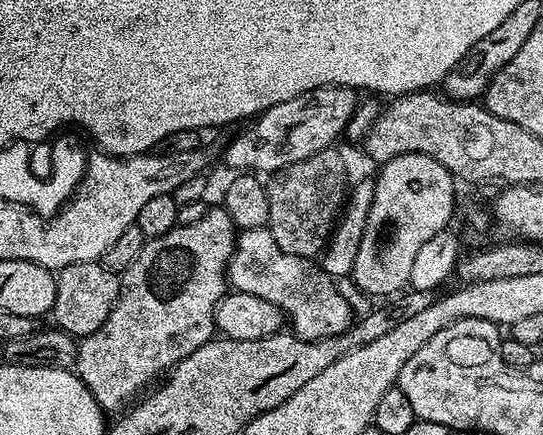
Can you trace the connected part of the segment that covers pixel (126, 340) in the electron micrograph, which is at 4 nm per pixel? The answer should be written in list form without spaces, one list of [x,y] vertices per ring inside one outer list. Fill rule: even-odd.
[[[212,207],[206,215],[202,215],[202,219],[198,219],[198,223],[177,224],[166,231],[166,235],[145,240],[142,251],[138,251],[138,259],[134,259],[120,277],[120,294],[106,323],[102,323],[98,331],[79,338],[76,347],[74,372],[105,414],[119,414],[137,396],[135,393],[139,389],[147,390],[147,385],[156,376],[159,378],[167,374],[173,365],[214,337],[216,304],[229,288],[228,264],[232,252],[236,250],[237,236],[236,224],[227,211],[222,207]]]

